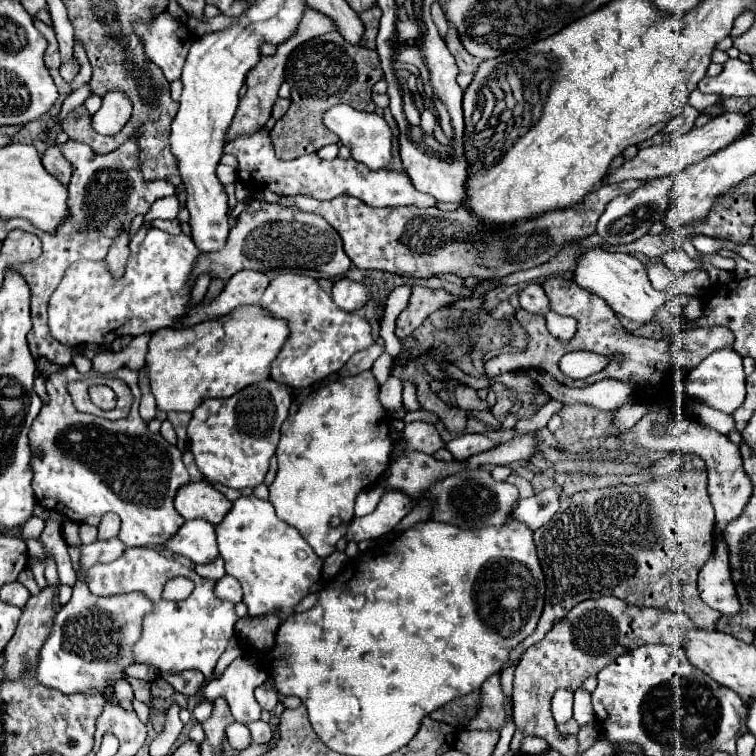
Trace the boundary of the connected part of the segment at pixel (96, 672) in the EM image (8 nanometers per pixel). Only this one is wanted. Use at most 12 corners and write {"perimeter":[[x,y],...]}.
{"perimeter":[[78,579],[36,677],[106,693],[134,663],[152,601]]}

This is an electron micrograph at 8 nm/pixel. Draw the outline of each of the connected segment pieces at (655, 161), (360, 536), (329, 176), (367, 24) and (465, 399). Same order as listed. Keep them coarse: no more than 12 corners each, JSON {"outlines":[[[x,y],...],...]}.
{"outlines":[[[724,113],[668,143],[640,149],[602,183],[680,173],[748,127]],[[386,491],[378,507],[348,523],[348,541],[390,533],[414,507]],[[270,131],[224,147],[252,191],[434,207],[396,171],[316,153],[280,161]],[[380,7],[358,13],[364,23],[360,45],[374,49]],[[456,385],[458,407],[464,411],[488,409],[476,391]]]}

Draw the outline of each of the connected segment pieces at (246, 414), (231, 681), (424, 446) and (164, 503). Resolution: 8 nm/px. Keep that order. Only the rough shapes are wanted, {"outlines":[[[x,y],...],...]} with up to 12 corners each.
{"outlines":[[[274,379],[204,399],[188,423],[208,481],[258,487],[288,417]],[[240,655],[220,679],[202,685],[208,701],[224,697],[234,719],[260,719],[254,689],[268,673]],[[408,423],[410,449],[430,455],[444,447],[432,423]],[[76,367],[46,377],[28,431],[40,507],[126,547],[160,547],[184,523],[178,447],[138,413],[78,413]]]}

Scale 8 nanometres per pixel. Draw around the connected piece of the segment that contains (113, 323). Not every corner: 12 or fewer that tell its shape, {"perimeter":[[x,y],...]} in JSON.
{"perimeter":[[150,229],[120,279],[72,263],[48,301],[64,345],[110,345],[186,313],[198,253]]}

